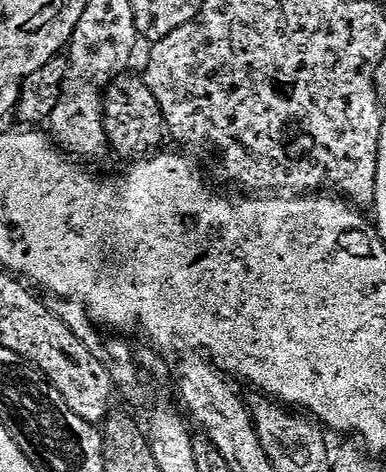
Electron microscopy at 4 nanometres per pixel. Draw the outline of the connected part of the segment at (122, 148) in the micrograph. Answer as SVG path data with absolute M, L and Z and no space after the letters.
M131 70L118 72L111 77L103 91L103 125L107 143L112 153L126 158L142 158L154 153L165 140L165 125L159 112L157 98L153 98L149 86L145 86L142 75L131 73Z

